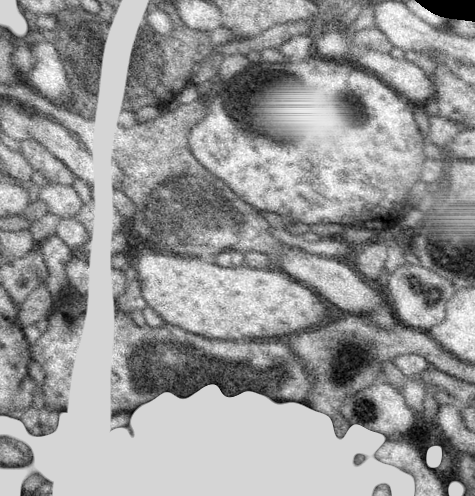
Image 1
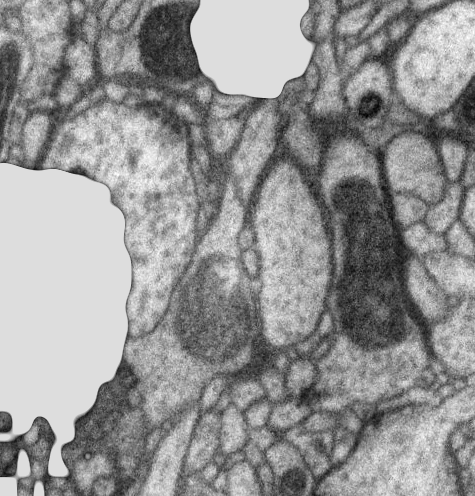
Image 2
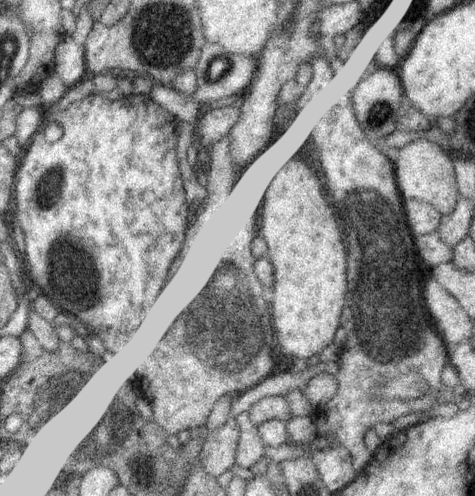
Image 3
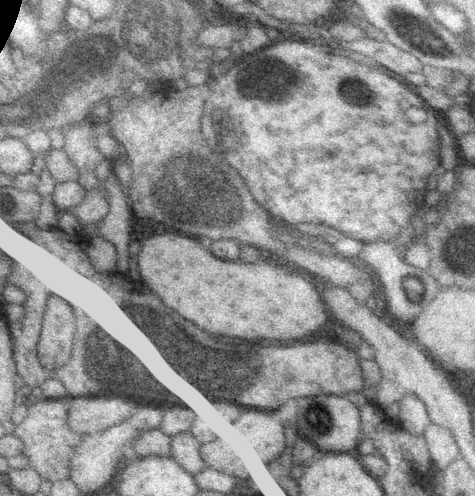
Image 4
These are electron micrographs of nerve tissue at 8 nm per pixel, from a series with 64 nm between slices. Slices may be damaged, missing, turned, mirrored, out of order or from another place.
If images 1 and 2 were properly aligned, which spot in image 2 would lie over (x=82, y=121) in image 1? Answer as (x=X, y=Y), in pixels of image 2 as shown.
(x=148, y=418)

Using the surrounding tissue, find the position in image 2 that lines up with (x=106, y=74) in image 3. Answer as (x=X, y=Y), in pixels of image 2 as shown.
(x=114, y=79)

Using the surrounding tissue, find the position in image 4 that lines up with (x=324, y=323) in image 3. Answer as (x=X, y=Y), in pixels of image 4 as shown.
(x=161, y=281)

